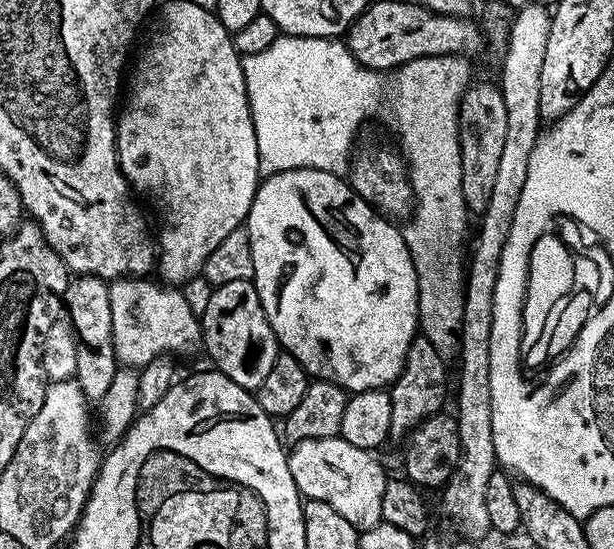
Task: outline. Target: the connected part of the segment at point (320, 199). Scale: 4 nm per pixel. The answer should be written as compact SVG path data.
M292 169L265 177L258 184L257 193L249 208L247 228L251 239L251 259L255 259L253 285L259 291L259 303L263 303L263 311L271 323L277 336L277 344L284 352L295 355L305 368L310 378L318 381L330 381L343 387L350 394L359 391L371 391L392 386L403 371L407 351L414 337L418 336L419 326L419 287L415 263L411 259L411 251L405 242L404 232L396 229L390 218L381 216L377 210L370 207L356 191L350 187L344 176L318 169Z

